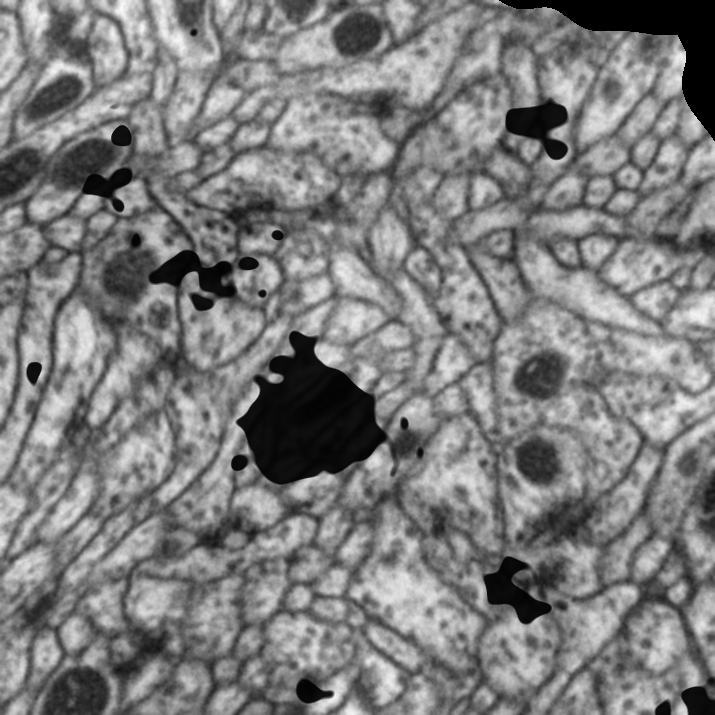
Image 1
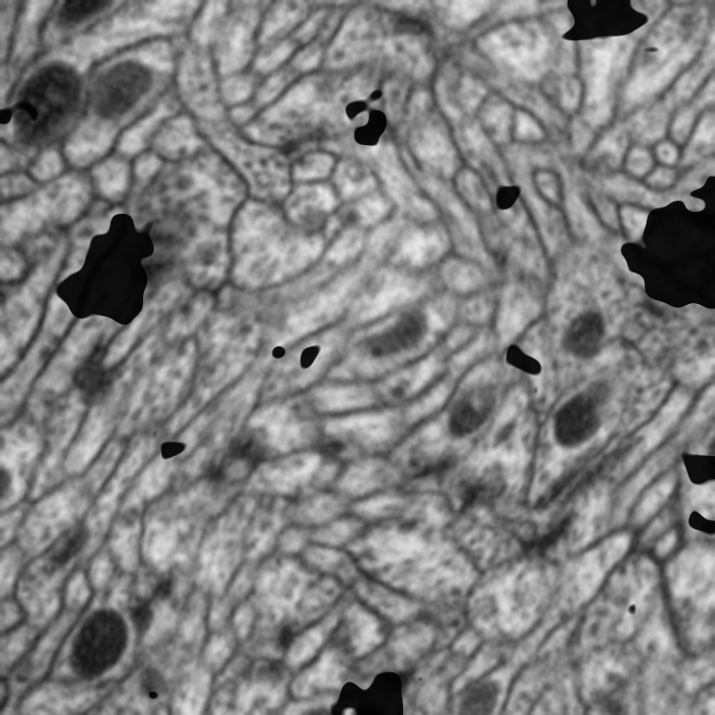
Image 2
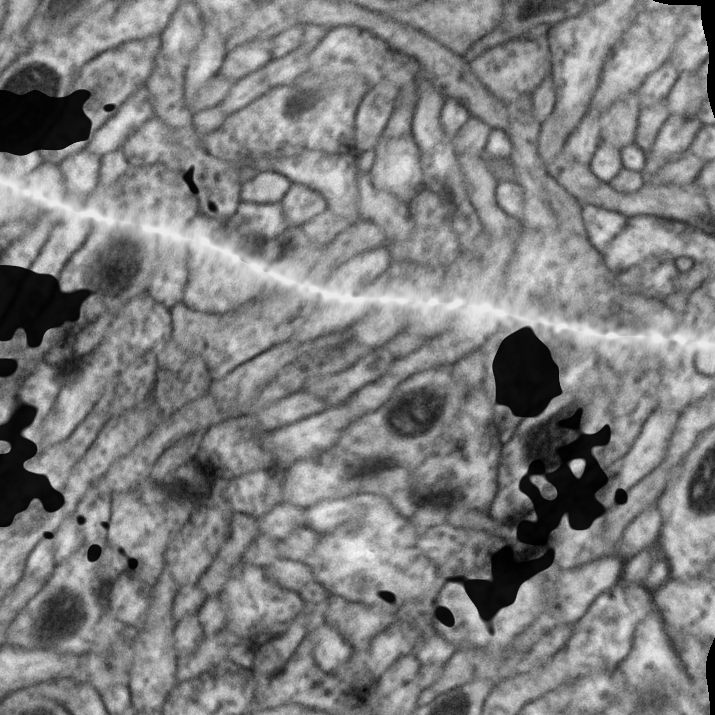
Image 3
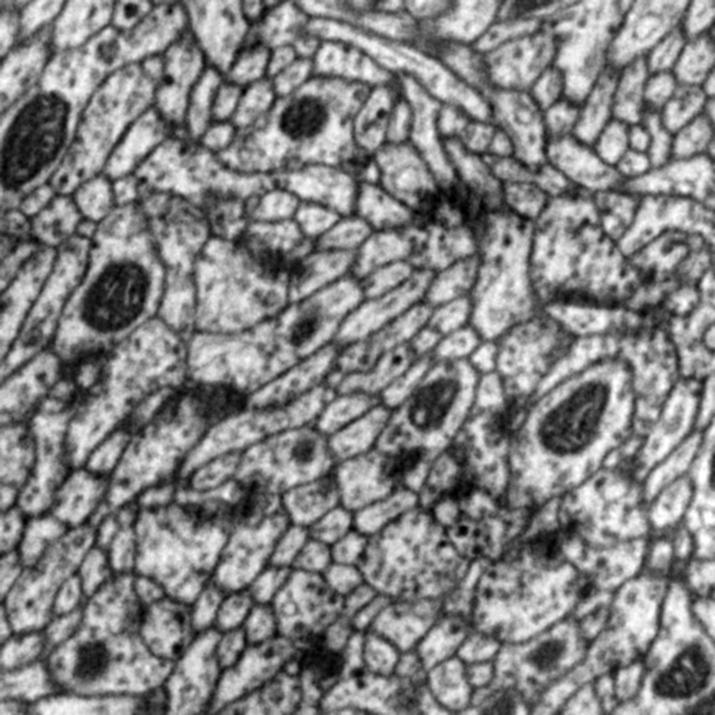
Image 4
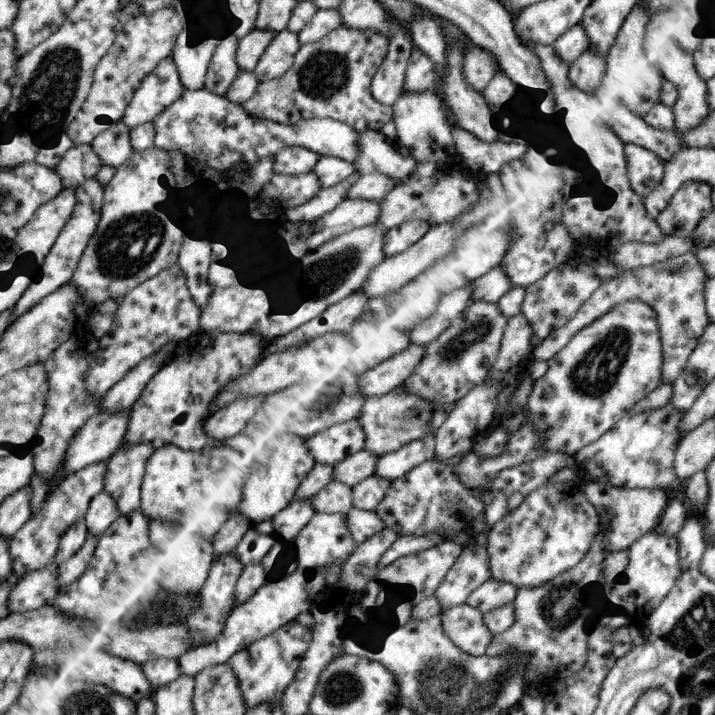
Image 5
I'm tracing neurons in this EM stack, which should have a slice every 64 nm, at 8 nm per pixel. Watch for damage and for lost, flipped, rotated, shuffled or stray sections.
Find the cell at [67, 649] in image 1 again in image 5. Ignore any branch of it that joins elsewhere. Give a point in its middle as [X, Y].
[103, 510]

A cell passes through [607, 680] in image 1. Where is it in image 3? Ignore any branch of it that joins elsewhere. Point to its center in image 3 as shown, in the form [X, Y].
[592, 696]

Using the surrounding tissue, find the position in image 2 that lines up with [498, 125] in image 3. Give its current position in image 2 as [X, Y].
[523, 105]

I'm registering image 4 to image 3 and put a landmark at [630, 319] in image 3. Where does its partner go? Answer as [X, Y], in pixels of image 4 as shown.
[647, 300]

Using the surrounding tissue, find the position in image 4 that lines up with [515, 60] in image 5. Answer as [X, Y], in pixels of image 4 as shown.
[497, 99]

